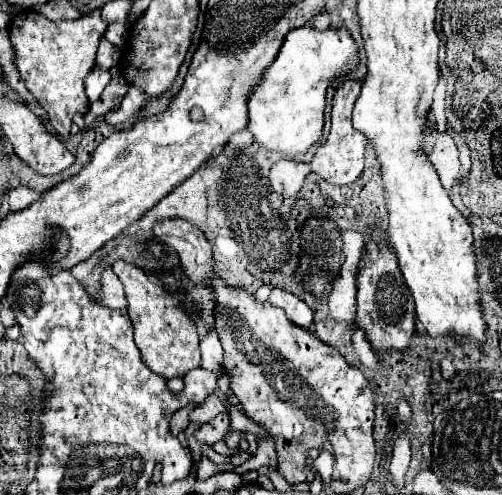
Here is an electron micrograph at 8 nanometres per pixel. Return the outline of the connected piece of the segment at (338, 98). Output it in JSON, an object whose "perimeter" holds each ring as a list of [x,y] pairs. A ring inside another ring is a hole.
{"perimeter":[[[347,79],[335,93],[333,109],[331,109],[331,133],[323,145],[317,147],[315,159],[311,161],[311,171],[321,175],[325,181],[335,183],[335,185],[349,185],[359,178],[364,169],[364,151],[367,146],[367,139],[359,135],[359,131],[353,129],[351,125],[351,111],[357,101],[357,93],[361,91],[361,83]]]}

